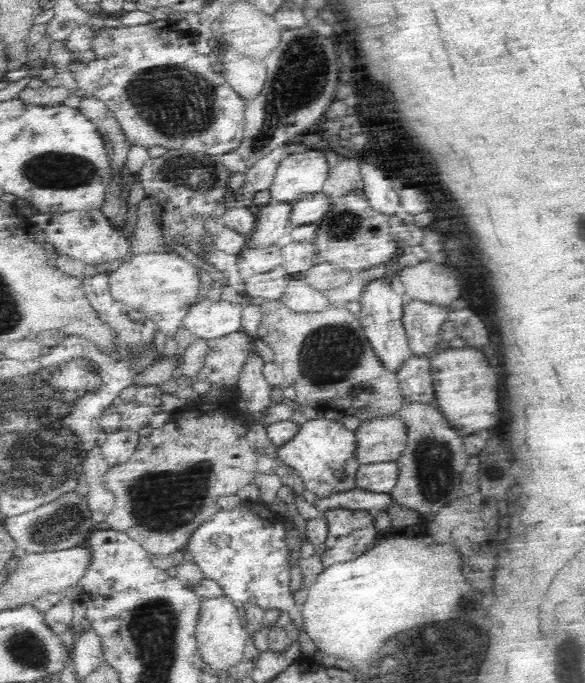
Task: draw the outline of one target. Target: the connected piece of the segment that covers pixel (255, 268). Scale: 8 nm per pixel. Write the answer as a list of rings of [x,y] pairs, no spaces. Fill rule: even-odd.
[[[277,244],[260,250],[248,250],[244,246],[238,255],[236,280],[281,267],[281,247]]]

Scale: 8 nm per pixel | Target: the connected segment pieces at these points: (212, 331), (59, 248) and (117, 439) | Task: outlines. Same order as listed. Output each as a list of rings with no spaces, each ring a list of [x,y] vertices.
[[[231,295],[220,301],[198,300],[194,302],[182,320],[181,333],[190,338],[198,336],[206,340],[220,339],[241,330],[240,303]]]
[[[102,206],[77,211],[58,211],[52,214],[50,224],[46,226],[46,240],[54,245],[57,253],[81,260],[91,271],[97,264],[125,263],[137,255],[132,247],[131,234],[124,227],[113,222]]]
[[[118,430],[108,434],[106,442],[101,446],[106,464],[114,468],[124,464],[136,450],[140,436],[137,432]]]

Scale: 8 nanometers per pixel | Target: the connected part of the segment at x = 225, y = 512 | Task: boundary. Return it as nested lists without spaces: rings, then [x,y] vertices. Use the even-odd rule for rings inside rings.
[[[249,499],[233,509],[219,508],[208,522],[192,532],[184,550],[192,554],[204,577],[216,582],[223,595],[234,603],[251,603],[264,610],[278,610],[287,613],[289,621],[300,614],[290,588],[290,546],[278,507]]]

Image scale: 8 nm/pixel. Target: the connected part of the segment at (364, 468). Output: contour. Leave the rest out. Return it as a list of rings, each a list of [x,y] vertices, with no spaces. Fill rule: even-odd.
[[[395,462],[357,465],[353,475],[353,488],[364,492],[387,492],[394,488],[397,477]]]

